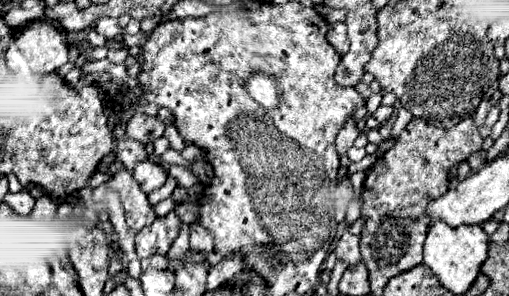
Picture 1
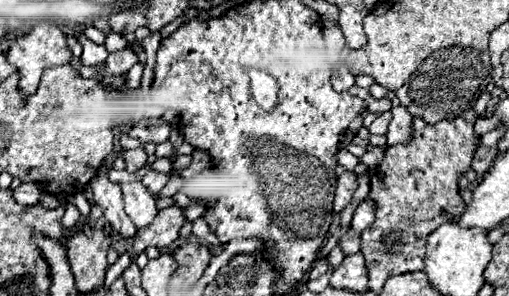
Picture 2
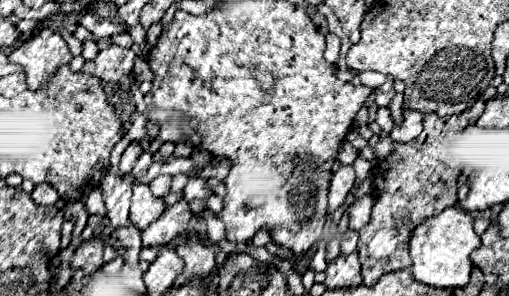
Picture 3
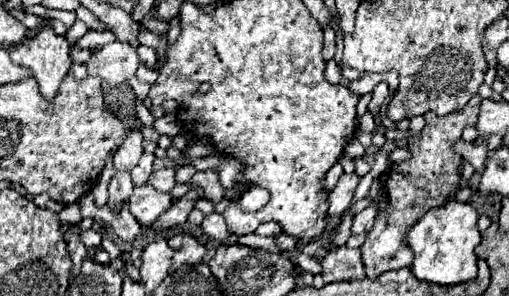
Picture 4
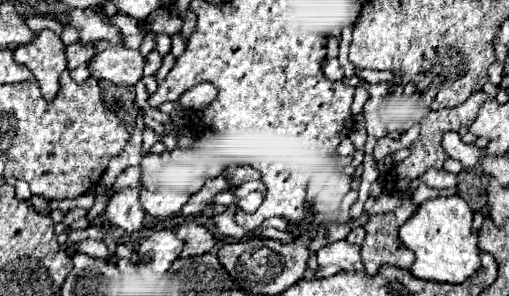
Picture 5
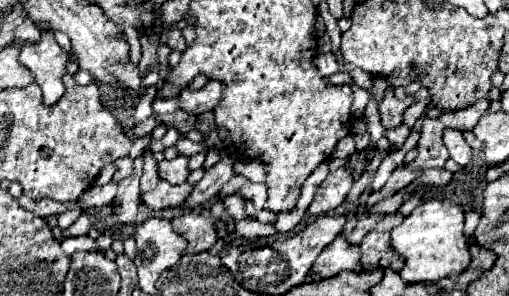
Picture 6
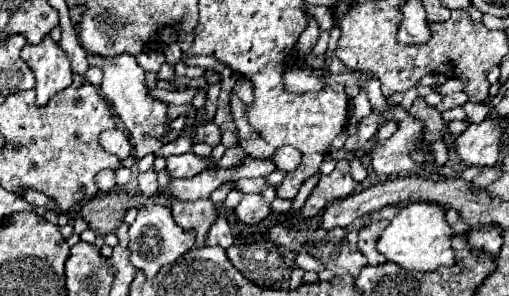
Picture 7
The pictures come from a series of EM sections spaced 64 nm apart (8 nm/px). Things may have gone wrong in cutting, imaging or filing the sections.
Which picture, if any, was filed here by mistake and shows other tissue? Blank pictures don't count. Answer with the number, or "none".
none

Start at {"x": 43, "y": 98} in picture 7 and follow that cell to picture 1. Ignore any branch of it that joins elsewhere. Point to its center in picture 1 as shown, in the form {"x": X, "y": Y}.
{"x": 39, "y": 49}

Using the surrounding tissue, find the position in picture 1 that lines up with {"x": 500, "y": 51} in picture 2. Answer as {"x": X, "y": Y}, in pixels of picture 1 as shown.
{"x": 501, "y": 42}

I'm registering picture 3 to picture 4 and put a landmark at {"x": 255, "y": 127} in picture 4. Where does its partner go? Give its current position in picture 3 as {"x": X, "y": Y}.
{"x": 261, "y": 126}

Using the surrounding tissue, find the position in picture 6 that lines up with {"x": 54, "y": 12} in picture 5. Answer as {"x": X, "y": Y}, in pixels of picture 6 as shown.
{"x": 55, "y": 13}

